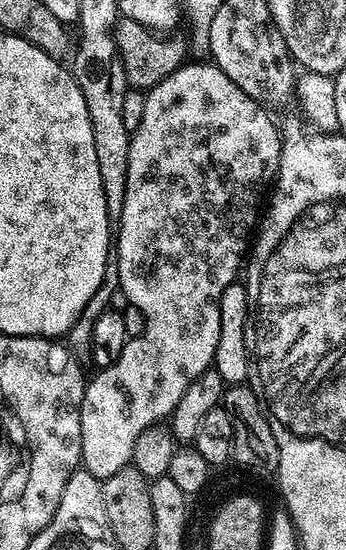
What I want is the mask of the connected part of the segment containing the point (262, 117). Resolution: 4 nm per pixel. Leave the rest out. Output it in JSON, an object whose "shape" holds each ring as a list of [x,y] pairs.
{"shape":[[[186,63],[171,75],[167,75],[163,83],[159,83],[154,89],[145,93],[143,123],[139,123],[136,132],[129,138],[127,195],[123,199],[123,215],[115,229],[115,263],[119,267],[119,283],[127,293],[131,305],[143,311],[145,330],[143,335],[129,338],[123,347],[123,355],[119,355],[119,359],[115,359],[111,367],[97,369],[94,377],[92,374],[88,378],[81,404],[81,465],[87,471],[91,471],[91,475],[95,475],[95,479],[101,482],[132,462],[135,439],[139,439],[139,435],[143,435],[143,431],[147,431],[151,426],[172,417],[179,399],[183,399],[183,391],[187,391],[189,384],[212,366],[215,347],[219,343],[219,299],[223,291],[227,291],[229,284],[238,280],[242,272],[243,258],[246,256],[245,240],[248,239],[249,232],[252,229],[254,232],[259,225],[259,210],[263,205],[261,192],[265,188],[266,192],[274,184],[277,168],[281,162],[283,133],[280,128],[277,130],[272,116],[274,117],[274,114],[266,106],[251,99],[251,95],[247,95],[243,87],[231,83],[231,79],[227,79],[223,70],[212,63],[206,63],[206,65]]]}

